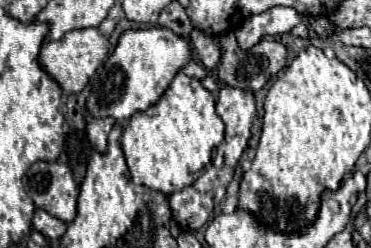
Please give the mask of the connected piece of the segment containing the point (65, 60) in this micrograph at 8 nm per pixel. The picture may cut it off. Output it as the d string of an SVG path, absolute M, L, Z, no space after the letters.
M82 28L82 30L72 30L60 40L50 40L42 46L40 50L40 64L58 80L62 90L66 92L80 92L90 76L96 72L96 68L104 62L104 58L110 52L110 40L108 36L100 34L98 28Z

